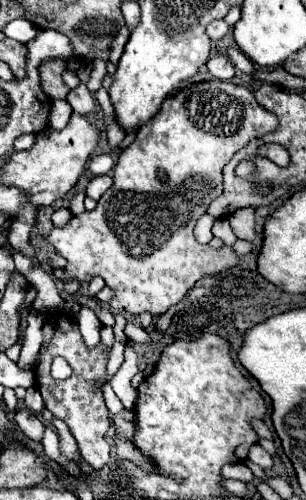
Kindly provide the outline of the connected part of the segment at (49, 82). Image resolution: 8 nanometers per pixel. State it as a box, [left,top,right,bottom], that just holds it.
[40,58,70,100]

